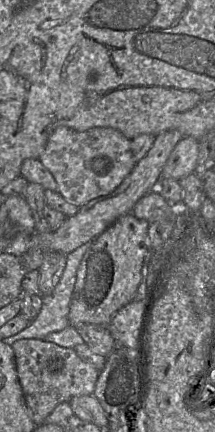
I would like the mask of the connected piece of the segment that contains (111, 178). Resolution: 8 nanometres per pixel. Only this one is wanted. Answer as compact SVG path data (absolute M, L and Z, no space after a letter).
M58 127L49 136L39 160L53 175L58 192L78 207L113 192L136 165L131 140L111 127L94 127L86 131Z

